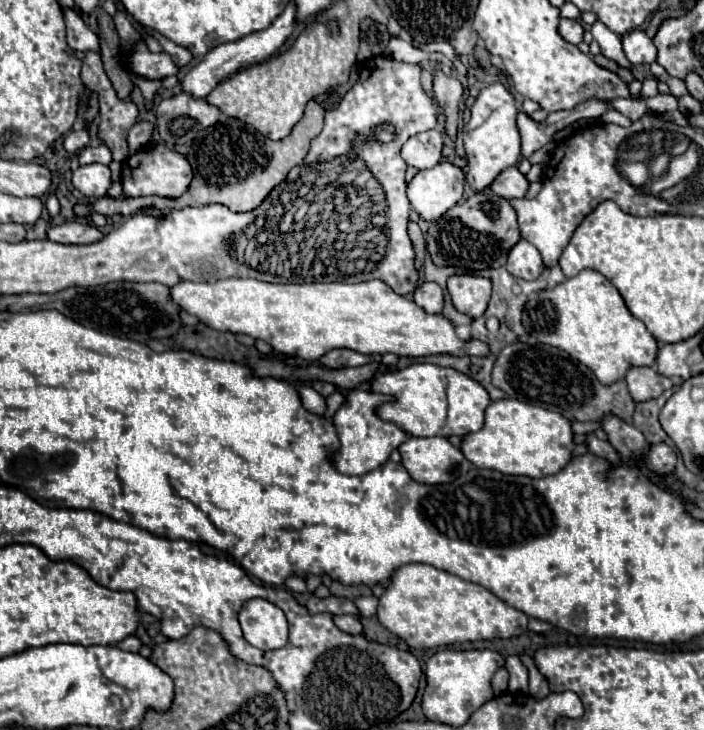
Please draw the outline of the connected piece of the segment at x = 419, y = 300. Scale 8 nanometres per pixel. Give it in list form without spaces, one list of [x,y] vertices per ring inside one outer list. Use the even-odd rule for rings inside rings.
[[[422,283],[420,287],[416,287],[414,291],[414,303],[418,307],[422,307],[426,313],[434,315],[442,311],[442,303],[444,303],[444,295],[442,289],[436,283]]]

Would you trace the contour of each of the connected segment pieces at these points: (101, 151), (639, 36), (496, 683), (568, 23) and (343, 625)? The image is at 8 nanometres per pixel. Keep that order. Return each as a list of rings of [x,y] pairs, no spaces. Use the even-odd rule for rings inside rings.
[[[96,145],[96,147],[84,147],[80,151],[80,165],[88,165],[88,163],[102,163],[102,165],[110,165],[112,155],[110,149],[106,145]]]
[[[634,29],[626,37],[622,37],[622,49],[628,61],[634,65],[640,65],[640,63],[650,65],[656,61],[656,47],[642,29]]]
[[[500,667],[492,677],[492,689],[496,695],[504,695],[508,691],[508,671],[506,667]]]
[[[560,19],[558,33],[562,35],[564,41],[578,45],[578,43],[582,41],[582,33],[584,33],[584,29],[582,29],[582,25],[580,25],[578,21],[574,21],[574,19]]]
[[[336,615],[334,623],[344,631],[344,633],[362,633],[362,623],[354,615]]]

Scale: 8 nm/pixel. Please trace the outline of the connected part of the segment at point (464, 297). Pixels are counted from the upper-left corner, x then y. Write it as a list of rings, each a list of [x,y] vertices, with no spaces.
[[[454,275],[448,279],[448,293],[452,297],[452,305],[472,317],[478,319],[484,315],[490,301],[492,281],[474,275]]]

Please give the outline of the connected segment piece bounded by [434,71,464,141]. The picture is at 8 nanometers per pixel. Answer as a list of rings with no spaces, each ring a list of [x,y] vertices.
[[[442,71],[434,73],[434,99],[442,107],[446,115],[446,131],[444,135],[456,141],[456,119],[458,119],[458,103],[462,99],[462,83],[458,79],[452,79],[444,75]]]

